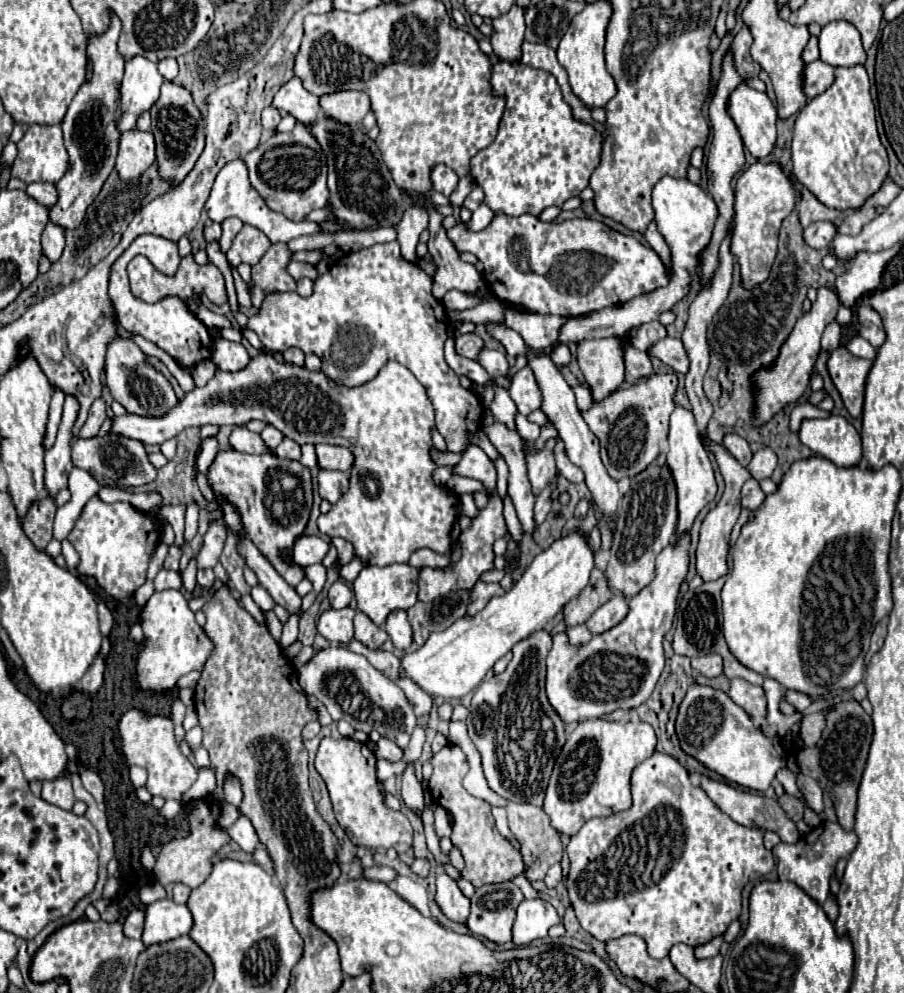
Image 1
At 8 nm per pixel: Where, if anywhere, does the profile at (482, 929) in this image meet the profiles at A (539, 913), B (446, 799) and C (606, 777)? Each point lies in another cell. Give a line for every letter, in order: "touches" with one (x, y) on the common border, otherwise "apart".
A: touches (514, 919)
B: touches (493, 883)
C: apart

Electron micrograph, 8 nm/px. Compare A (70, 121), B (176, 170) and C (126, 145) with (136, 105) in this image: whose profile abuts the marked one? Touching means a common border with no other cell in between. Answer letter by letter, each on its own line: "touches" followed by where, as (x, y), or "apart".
A: touches (119, 99)
B: touches (159, 95)
C: touches (128, 130)

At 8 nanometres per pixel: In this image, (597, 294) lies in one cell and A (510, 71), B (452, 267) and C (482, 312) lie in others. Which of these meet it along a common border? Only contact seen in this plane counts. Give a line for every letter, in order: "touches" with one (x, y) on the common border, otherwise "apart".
A: touches (517, 215)
B: touches (451, 242)
C: touches (499, 300)

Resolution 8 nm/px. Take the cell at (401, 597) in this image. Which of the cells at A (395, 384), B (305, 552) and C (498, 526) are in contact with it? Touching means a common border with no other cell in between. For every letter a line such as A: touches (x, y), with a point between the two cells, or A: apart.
A: touches (386, 565)
B: apart
C: touches (417, 585)

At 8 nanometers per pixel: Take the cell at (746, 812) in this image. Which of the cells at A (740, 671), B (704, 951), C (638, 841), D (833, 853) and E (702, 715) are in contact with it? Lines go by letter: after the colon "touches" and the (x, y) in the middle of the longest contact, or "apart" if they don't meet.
A: apart
B: apart
C: touches (727, 813)
D: touches (792, 843)
E: touches (751, 789)

